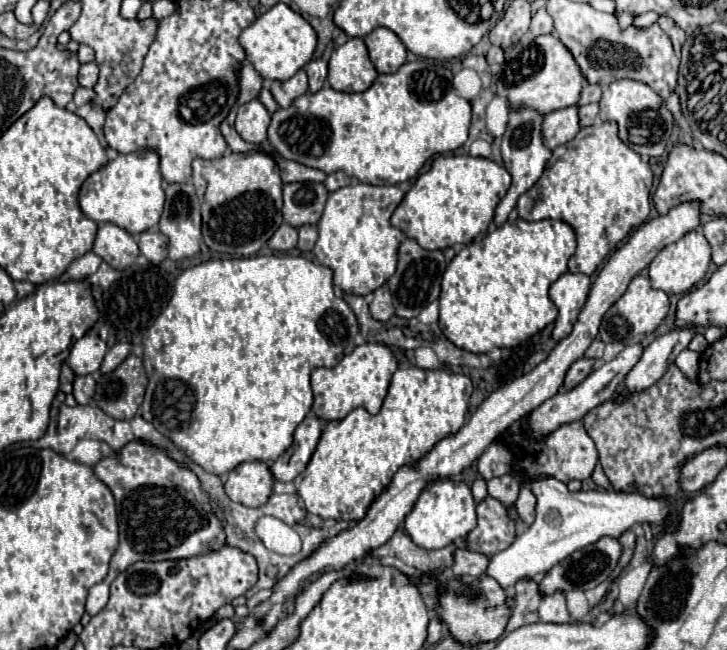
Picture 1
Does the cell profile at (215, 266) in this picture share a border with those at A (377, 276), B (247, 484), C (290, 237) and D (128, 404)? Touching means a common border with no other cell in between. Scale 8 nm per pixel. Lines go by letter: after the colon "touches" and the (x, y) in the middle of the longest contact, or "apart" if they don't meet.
A: touches (327, 267)
B: touches (246, 461)
C: touches (279, 253)
D: touches (146, 385)

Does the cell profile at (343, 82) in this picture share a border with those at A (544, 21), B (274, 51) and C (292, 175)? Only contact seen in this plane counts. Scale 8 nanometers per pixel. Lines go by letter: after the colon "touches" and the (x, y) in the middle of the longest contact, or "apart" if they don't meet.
A: apart
B: apart
C: apart

